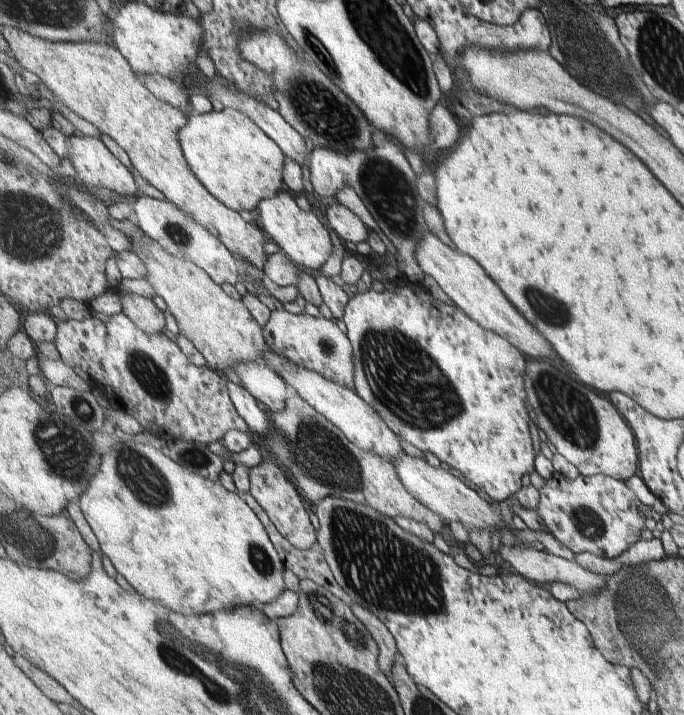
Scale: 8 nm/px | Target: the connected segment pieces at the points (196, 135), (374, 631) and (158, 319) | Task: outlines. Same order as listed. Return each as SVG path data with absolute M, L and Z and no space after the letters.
M220 107L209 113L192 112L187 116L185 127L178 133L183 155L197 179L221 203L235 211L249 211L258 208L261 200L287 189L283 179L286 160L284 151L249 116L236 109Z
M351 603L351 605L354 614L364 623L380 649L380 658L378 659L380 670L383 670L391 678L391 670L393 670L398 656L397 644L395 644L393 634L375 614L367 611L367 608L356 603Z
M116 288L122 301L124 314L145 333L161 333L165 328L165 314L153 304L151 298L142 298L137 294Z

